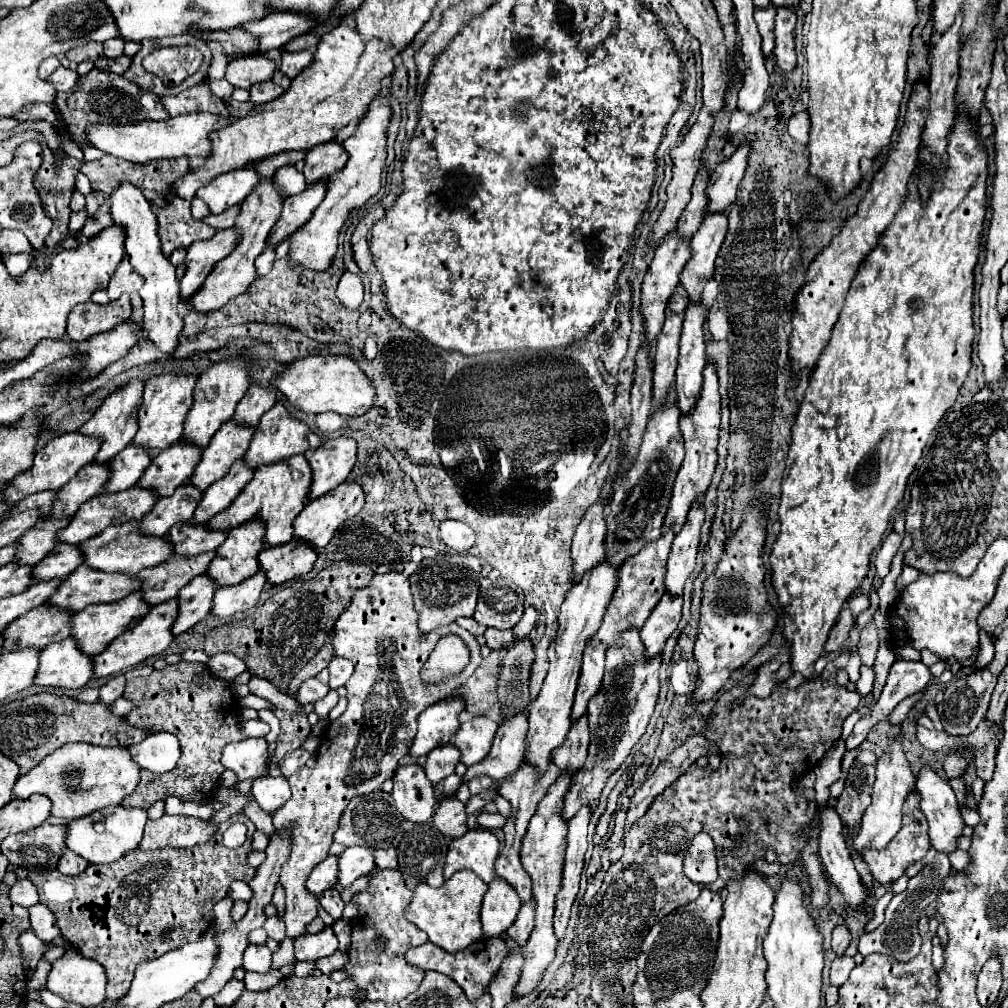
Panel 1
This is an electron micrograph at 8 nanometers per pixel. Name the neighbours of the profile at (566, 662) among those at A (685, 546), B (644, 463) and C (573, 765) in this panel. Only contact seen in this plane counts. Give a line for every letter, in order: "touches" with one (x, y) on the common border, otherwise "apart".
A: apart
B: touches (610, 565)
C: touches (563, 742)

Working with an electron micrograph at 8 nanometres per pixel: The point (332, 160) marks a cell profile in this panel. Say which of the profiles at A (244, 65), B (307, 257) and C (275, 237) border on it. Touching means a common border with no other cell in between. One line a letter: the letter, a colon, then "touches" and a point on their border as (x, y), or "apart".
A: apart
B: touches (343, 165)
C: touches (316, 184)

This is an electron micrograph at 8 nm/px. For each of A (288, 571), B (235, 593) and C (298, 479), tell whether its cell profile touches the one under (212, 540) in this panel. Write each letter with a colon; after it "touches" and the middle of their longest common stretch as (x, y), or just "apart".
A: apart
B: apart
C: touches (215, 530)

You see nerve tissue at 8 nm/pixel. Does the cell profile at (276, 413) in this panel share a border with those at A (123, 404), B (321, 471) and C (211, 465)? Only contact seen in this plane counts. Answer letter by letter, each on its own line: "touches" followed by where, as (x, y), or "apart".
A: apart
B: touches (314, 449)
C: touches (249, 443)

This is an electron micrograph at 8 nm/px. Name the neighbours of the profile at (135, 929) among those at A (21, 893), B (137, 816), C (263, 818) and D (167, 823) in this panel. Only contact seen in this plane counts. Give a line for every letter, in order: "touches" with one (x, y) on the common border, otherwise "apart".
A: touches (35, 886)
B: touches (117, 859)
C: touches (250, 820)
D: touches (177, 847)

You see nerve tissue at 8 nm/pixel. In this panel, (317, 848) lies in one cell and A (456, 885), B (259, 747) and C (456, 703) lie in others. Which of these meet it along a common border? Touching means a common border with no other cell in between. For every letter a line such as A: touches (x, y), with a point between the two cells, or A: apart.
A: apart
B: apart
C: touches (422, 712)

